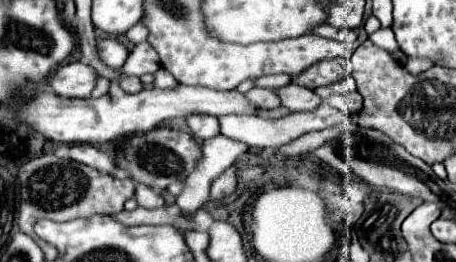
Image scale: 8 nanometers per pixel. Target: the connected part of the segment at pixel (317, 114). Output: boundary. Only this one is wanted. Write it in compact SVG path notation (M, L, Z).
M319 105L317 109L305 111L305 113L289 113L287 117L277 119L277 121L267 121L267 119L253 117L253 115L223 115L223 117L219 117L221 133L229 139L247 143L249 147L283 147L309 131L321 131L321 129L327 129L337 123L341 123L341 113L335 109L329 109L329 105Z

